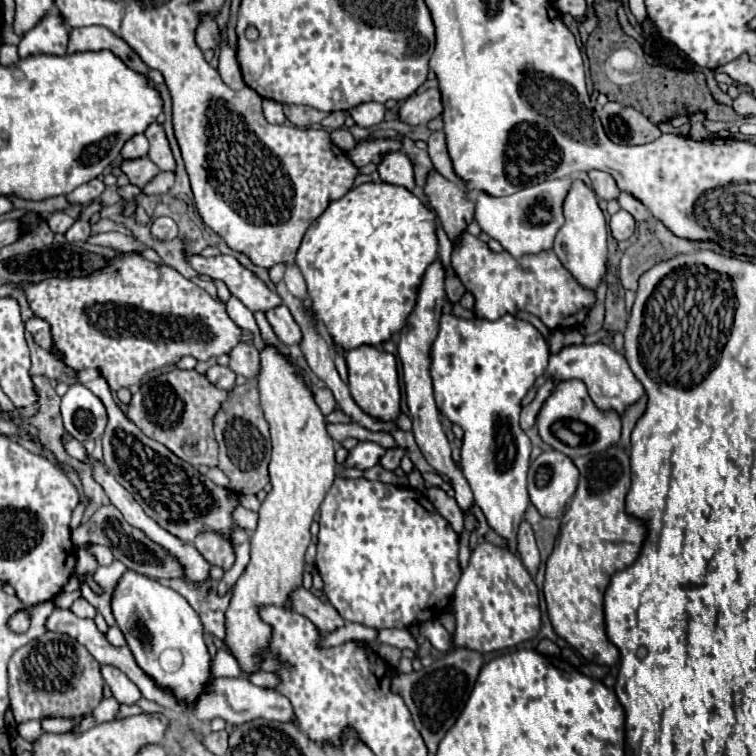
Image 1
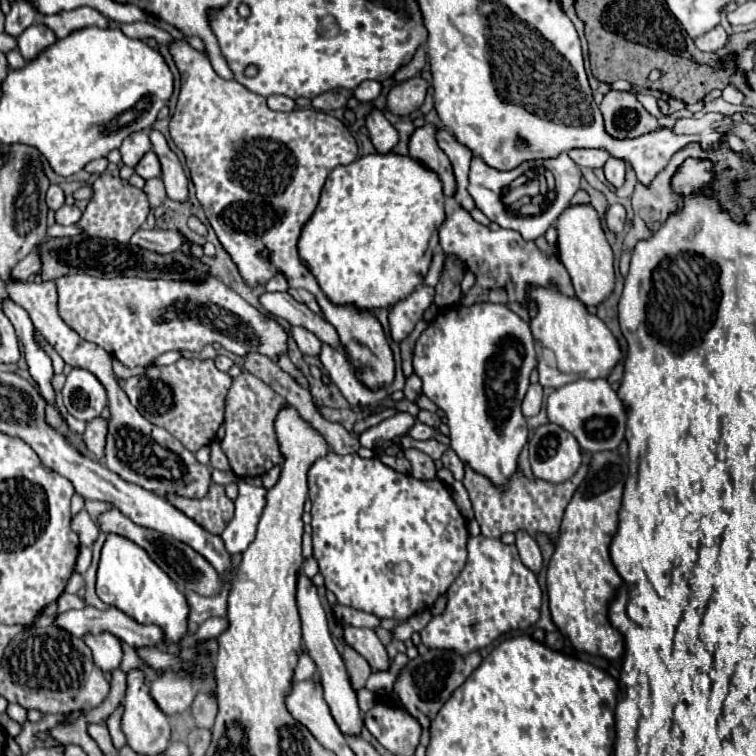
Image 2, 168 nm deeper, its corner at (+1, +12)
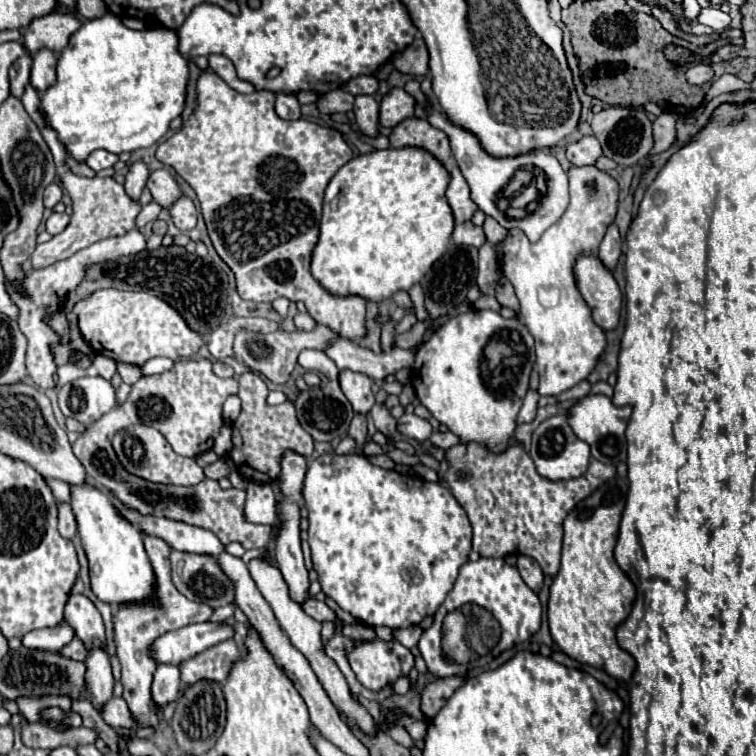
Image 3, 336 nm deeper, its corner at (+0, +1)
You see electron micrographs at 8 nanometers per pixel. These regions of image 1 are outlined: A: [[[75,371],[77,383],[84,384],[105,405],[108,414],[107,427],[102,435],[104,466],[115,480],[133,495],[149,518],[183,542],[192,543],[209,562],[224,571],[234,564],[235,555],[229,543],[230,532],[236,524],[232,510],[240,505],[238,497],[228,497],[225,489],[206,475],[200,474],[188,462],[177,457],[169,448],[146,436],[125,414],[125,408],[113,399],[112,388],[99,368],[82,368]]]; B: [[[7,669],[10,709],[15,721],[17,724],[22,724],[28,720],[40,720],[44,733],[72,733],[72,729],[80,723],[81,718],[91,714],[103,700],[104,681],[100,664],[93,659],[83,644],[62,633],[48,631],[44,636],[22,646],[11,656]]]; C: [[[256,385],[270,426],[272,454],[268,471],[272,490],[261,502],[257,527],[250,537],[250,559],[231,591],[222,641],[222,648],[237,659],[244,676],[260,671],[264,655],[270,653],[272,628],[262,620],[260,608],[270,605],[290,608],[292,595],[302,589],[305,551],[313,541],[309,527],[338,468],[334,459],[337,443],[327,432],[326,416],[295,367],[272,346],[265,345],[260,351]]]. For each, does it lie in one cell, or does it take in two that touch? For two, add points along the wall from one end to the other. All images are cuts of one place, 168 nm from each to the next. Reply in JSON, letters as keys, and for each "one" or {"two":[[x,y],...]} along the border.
{"A":{"two":[[228,539],[219,531],[205,528],[192,539],[192,542]]},"B":{"two":[[80,718],[49,717],[41,721]]},"C":"one"}

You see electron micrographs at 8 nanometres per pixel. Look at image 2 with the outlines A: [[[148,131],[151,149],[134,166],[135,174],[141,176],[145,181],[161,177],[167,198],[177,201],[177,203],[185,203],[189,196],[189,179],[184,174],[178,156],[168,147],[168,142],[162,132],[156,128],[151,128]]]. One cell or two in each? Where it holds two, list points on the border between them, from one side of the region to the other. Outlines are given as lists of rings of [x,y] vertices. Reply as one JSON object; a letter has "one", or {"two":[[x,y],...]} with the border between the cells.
{"A":{"two":[[151,149],[159,162],[161,176]]}}

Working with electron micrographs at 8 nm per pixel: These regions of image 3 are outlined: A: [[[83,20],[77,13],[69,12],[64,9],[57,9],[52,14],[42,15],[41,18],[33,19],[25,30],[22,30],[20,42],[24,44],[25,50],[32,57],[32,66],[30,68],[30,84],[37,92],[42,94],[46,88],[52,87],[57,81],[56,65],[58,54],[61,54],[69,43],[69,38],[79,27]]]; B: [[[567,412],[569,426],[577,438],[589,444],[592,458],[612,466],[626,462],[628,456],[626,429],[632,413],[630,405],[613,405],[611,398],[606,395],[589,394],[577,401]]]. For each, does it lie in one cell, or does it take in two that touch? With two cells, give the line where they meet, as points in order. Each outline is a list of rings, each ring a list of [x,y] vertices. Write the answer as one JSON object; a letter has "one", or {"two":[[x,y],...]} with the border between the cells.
{"A":{"two":[[31,55],[42,47],[47,47],[56,55]]},"B":"one"}

